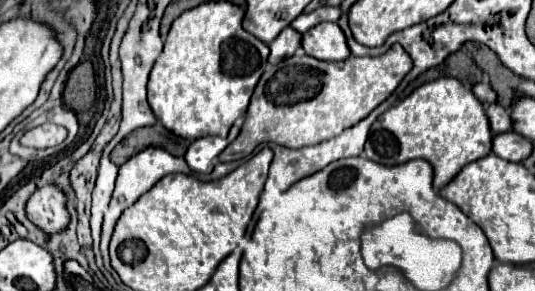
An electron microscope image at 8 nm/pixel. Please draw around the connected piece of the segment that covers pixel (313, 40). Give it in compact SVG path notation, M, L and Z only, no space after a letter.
M320 23L302 35L306 55L320 61L342 61L350 55L346 37L336 23Z

